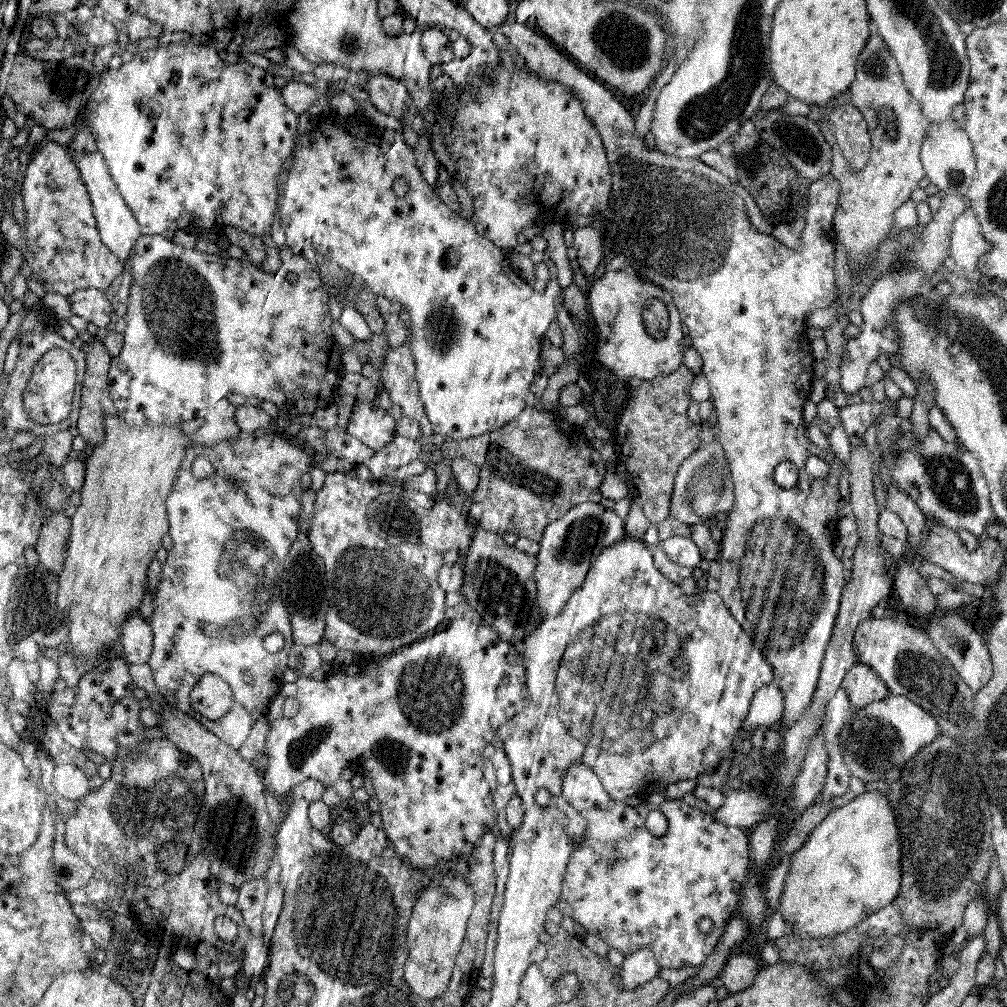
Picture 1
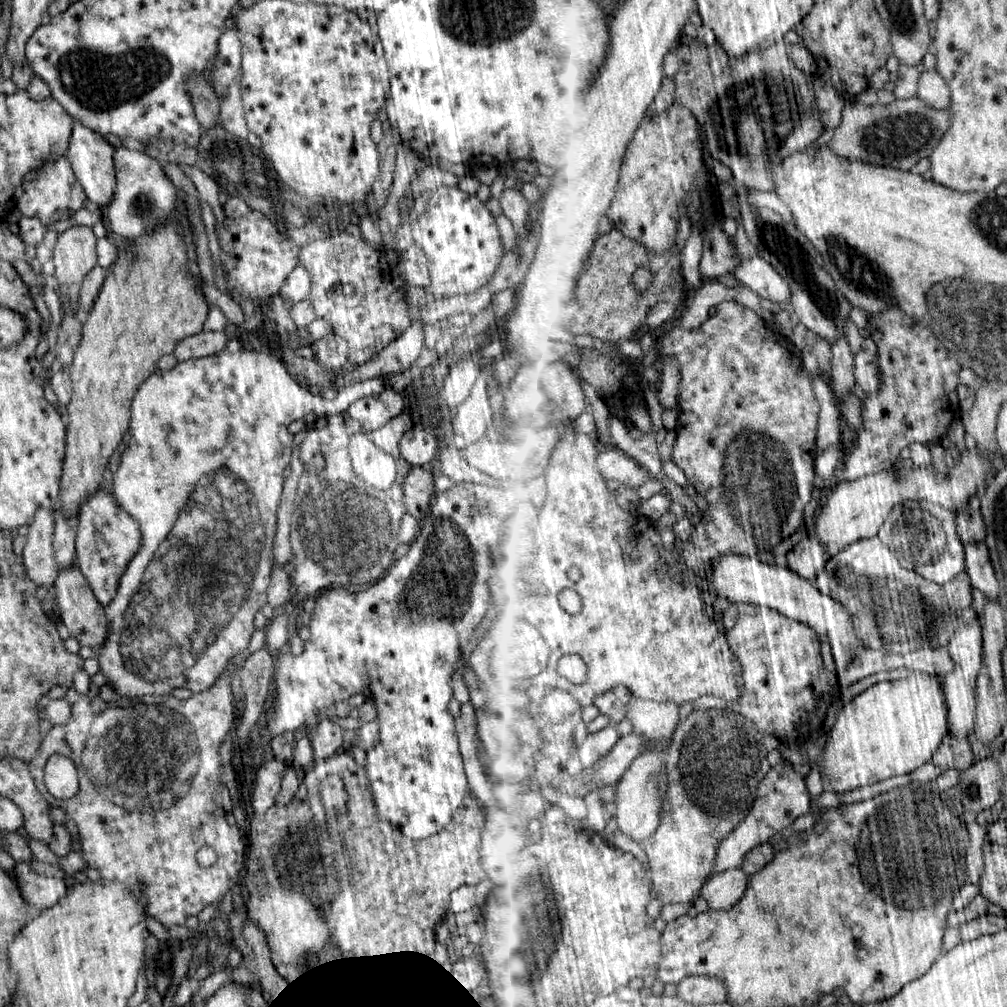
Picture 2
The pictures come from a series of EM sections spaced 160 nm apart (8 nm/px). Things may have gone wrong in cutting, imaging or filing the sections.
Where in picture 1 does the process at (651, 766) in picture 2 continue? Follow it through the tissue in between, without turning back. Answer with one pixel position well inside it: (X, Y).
(637, 970)

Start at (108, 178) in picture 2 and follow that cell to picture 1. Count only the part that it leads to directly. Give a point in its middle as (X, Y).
(121, 230)

